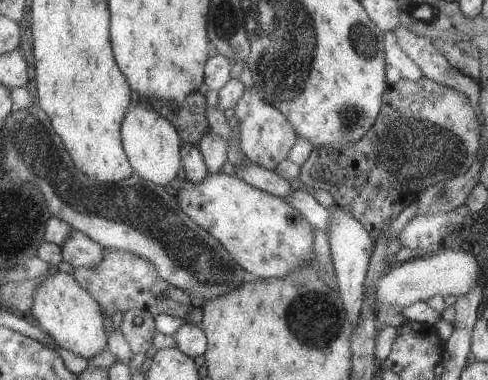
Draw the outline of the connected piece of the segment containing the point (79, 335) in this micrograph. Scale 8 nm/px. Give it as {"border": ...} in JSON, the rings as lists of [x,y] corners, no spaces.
{"border":[[[56,270],[54,274],[36,285],[32,300],[28,316],[38,322],[38,326],[50,336],[58,349],[72,351],[86,360],[106,350],[106,332],[102,324],[104,314],[98,303],[74,280],[71,274]]]}

